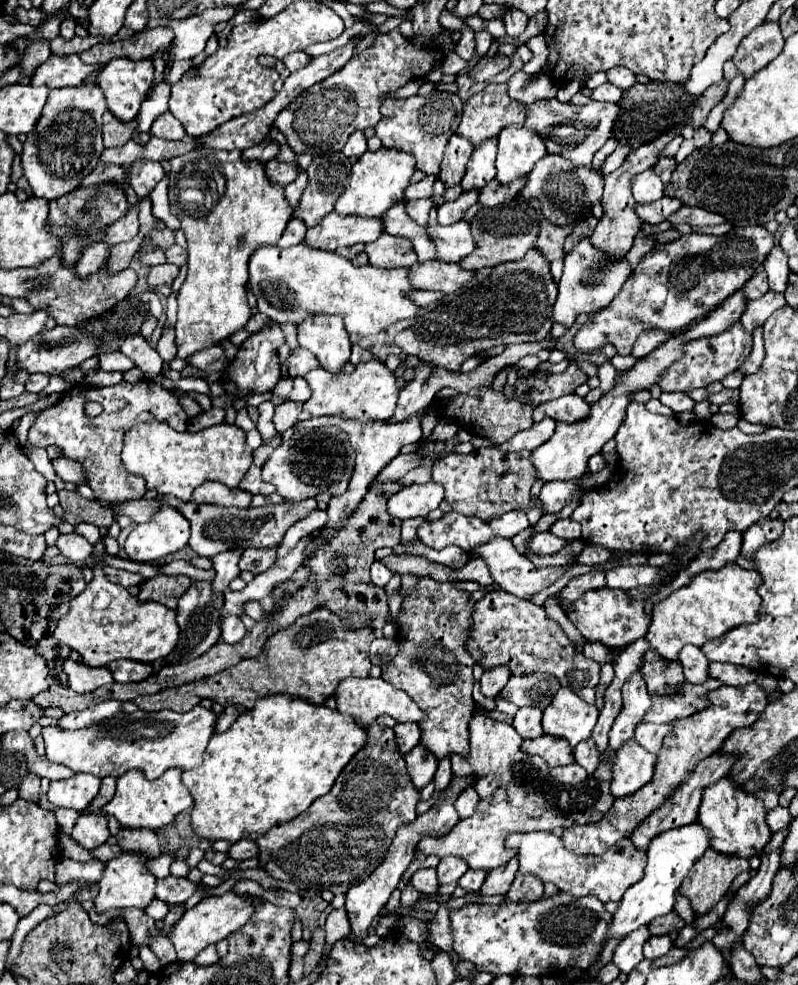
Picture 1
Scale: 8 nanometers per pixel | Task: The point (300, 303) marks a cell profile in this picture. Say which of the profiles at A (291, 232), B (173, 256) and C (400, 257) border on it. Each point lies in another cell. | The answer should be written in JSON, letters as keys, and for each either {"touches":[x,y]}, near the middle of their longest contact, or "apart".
{"A":{"touches":[290,246]},"B":"apart","C":{"touches":[387,268]}}

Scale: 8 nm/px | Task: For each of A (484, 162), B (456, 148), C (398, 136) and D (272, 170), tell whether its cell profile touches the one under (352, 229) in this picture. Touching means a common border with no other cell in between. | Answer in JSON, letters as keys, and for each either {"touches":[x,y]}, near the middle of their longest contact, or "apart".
{"A":"apart","B":"apart","C":"apart","D":"apart"}

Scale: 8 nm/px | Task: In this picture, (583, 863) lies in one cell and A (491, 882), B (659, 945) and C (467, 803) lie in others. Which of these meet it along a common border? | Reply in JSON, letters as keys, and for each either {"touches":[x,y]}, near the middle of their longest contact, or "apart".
{"A":{"touches":[517,863]},"B":"apart","C":"apart"}

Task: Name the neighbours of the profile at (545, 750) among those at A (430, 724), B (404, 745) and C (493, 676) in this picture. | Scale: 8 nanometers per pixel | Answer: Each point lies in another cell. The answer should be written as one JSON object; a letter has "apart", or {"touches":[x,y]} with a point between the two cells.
{"A":"apart","B":"apart","C":"apart"}

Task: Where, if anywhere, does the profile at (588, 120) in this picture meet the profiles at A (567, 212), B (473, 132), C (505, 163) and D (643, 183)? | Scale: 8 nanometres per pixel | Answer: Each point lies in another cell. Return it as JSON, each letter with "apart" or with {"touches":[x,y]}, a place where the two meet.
{"A":{"touches":[569,159]},"B":{"touches":[525,115]},"C":{"touches":[538,136]},"D":"apart"}

